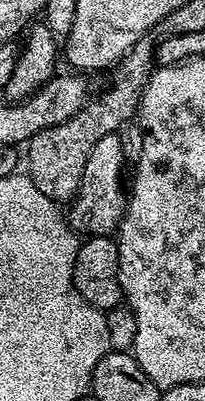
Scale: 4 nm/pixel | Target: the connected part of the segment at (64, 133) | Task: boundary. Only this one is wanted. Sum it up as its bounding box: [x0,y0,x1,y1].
[27,34,155,205]

